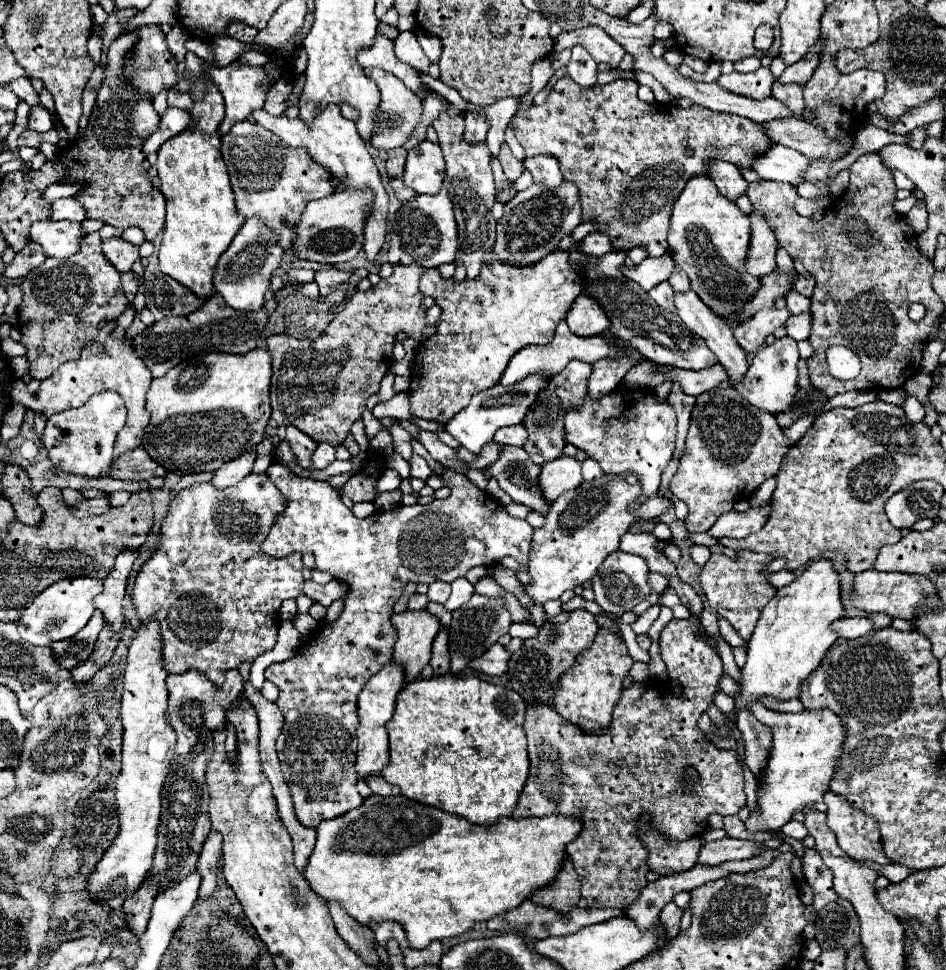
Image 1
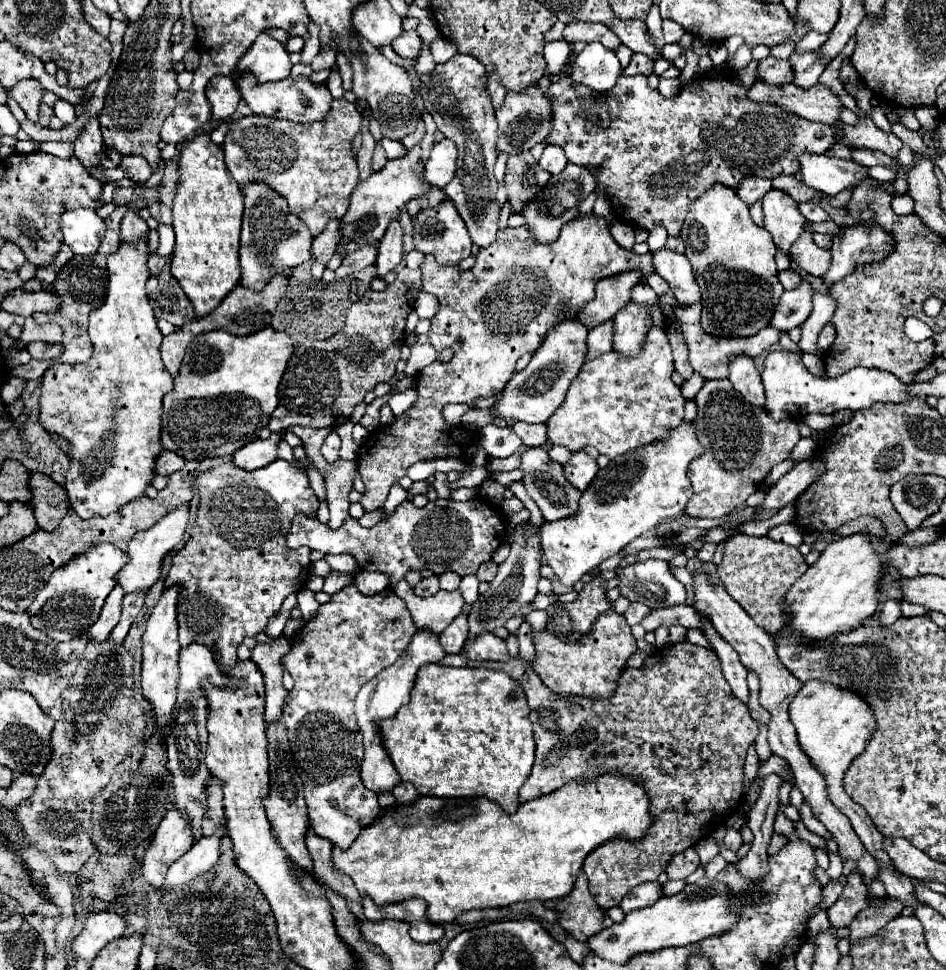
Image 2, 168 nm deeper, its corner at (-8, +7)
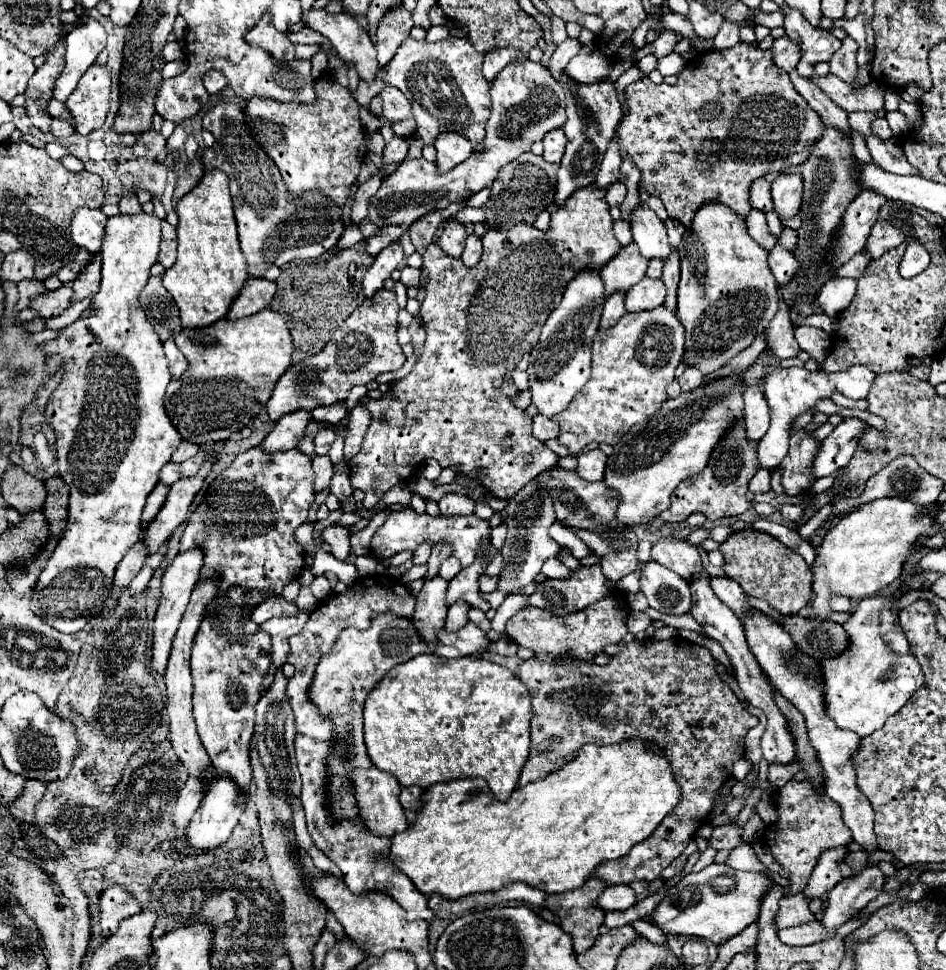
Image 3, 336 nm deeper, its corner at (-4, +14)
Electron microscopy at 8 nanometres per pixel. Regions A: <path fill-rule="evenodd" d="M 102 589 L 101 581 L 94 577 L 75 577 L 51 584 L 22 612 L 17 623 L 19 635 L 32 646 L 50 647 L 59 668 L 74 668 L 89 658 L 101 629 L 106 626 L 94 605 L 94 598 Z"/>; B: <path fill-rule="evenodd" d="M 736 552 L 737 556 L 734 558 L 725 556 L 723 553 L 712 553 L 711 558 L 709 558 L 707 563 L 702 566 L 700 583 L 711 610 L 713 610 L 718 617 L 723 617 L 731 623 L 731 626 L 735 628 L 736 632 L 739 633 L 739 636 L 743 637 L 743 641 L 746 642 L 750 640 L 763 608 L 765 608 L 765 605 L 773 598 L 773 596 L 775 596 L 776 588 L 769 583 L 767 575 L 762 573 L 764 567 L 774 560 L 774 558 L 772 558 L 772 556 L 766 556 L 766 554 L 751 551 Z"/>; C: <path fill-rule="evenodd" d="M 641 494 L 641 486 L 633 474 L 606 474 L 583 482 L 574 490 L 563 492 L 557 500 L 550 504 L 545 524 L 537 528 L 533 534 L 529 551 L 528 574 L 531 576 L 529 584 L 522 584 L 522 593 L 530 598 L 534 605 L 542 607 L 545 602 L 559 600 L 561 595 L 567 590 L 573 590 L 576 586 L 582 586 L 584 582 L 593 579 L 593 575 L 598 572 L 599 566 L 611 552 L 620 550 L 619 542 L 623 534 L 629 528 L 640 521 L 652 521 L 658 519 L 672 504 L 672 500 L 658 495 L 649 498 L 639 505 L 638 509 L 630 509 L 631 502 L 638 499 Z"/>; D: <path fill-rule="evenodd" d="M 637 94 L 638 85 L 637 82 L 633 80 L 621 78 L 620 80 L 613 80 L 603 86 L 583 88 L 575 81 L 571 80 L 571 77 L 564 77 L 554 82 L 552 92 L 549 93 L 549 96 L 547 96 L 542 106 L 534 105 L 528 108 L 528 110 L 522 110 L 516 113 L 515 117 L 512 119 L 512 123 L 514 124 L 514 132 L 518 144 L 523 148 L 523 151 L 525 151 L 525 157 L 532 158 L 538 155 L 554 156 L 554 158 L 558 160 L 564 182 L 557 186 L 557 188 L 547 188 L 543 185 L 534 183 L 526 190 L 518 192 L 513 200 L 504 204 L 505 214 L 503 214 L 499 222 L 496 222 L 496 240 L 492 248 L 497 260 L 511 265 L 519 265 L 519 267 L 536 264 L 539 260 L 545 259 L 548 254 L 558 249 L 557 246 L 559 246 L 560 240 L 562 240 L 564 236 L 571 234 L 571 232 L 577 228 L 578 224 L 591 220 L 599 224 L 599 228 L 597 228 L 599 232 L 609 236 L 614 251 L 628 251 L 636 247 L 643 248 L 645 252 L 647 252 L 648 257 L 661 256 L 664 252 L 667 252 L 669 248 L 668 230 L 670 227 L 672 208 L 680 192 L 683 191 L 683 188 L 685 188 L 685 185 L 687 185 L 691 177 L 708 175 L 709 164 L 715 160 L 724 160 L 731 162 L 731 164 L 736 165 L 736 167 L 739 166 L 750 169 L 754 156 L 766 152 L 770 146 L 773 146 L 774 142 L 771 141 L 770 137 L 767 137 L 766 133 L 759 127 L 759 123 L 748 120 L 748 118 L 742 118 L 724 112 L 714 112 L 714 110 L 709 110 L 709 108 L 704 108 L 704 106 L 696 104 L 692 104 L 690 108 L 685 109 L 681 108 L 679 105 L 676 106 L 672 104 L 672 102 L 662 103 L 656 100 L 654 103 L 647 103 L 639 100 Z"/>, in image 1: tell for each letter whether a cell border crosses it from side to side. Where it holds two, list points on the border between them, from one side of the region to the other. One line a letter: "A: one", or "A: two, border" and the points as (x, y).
A: two, border (95, 610), (86, 624), (75, 635), (53, 642), (50, 646)
B: one
C: one
D: two, border (564, 182), (572, 183), (577, 189), (581, 208), (581, 222)

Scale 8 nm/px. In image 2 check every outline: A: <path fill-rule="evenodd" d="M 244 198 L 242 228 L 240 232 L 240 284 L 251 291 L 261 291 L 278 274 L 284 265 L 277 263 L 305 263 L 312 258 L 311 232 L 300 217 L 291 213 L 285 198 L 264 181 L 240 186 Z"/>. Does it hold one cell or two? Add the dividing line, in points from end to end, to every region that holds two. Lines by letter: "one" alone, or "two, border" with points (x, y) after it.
A: one

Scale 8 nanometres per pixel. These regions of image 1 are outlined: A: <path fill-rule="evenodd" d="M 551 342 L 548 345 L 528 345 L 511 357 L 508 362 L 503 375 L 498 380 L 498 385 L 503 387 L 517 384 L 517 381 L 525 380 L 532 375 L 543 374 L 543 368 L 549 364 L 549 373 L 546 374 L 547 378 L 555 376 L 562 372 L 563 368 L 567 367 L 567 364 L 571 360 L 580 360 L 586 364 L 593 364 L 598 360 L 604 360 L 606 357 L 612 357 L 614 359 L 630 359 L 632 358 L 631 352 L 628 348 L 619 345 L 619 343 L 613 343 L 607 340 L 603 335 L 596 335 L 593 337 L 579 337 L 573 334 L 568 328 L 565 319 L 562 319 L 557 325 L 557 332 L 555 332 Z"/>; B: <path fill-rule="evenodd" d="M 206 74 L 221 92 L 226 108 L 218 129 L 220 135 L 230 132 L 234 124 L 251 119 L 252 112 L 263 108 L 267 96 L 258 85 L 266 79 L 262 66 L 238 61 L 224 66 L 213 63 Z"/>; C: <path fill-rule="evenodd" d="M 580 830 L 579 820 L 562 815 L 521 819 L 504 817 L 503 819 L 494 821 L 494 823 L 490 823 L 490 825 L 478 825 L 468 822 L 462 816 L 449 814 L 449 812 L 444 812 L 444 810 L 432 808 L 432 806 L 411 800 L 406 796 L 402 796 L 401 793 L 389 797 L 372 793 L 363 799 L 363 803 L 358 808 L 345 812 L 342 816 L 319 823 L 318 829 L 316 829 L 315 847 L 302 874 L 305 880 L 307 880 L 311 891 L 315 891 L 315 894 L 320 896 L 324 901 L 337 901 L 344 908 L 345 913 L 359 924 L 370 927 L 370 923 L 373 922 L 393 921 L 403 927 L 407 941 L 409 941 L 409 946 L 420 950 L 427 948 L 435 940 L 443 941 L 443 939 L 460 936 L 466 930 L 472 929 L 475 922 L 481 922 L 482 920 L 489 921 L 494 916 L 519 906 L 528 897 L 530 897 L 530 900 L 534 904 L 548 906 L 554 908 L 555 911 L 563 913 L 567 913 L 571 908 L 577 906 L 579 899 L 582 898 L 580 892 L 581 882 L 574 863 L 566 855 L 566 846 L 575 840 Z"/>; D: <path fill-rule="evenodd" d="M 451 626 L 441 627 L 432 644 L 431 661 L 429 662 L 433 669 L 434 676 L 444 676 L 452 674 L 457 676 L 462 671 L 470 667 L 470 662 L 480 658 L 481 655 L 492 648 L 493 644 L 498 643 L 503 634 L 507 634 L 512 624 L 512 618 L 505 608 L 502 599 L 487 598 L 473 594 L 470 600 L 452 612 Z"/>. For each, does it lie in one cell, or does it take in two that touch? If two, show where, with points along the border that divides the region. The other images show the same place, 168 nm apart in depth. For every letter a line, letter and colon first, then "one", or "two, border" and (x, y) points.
A: one
B: one
C: two, border (566, 855), (562, 859), (554, 877), (545, 885), (537, 887), (530, 896)
D: two, border (448, 628), (447, 648), (450, 672)

